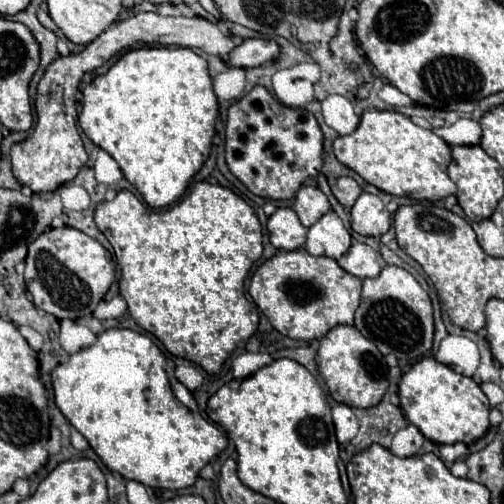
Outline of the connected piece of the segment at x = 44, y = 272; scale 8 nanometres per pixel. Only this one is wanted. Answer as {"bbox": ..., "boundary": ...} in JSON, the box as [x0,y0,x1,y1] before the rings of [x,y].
{"bbox":[24,228,116,320],"boundary":[[[52,228],[28,246],[24,270],[26,288],[32,294],[34,306],[58,320],[78,320],[90,316],[115,278],[116,268],[108,250],[76,228]]]}

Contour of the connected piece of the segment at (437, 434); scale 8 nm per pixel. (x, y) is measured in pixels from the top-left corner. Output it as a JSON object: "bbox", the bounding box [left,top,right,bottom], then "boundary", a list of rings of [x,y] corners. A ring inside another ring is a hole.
{"bbox":[400,358,490,444],"boundary":[[[422,358],[400,380],[400,408],[422,434],[438,444],[470,444],[488,430],[490,404],[482,388],[468,376],[454,372],[434,358]]]}

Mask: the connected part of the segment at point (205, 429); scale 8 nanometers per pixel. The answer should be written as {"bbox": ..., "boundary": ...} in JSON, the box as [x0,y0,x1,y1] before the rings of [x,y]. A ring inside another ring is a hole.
{"bbox":[52,328,228,490],"boundary":[[[110,328],[98,334],[98,340],[90,348],[72,354],[66,364],[56,366],[52,372],[52,384],[56,406],[88,440],[108,470],[150,488],[180,490],[196,482],[198,472],[228,446],[228,438],[220,428],[204,422],[190,390],[185,387],[185,392],[174,393],[164,370],[166,359],[166,354],[146,334]]]}

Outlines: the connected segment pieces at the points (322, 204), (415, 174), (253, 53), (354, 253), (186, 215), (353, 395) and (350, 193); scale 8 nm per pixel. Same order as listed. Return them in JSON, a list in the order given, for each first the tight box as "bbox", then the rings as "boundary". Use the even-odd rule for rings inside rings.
[{"bbox":[294,184,330,228],"boundary":[[[304,184],[296,194],[294,210],[296,210],[300,222],[306,228],[310,228],[322,214],[326,214],[330,210],[330,204],[328,204],[326,194],[318,186]]]},{"bbox":[334,108,456,200],"boundary":[[[372,108],[362,112],[358,128],[352,134],[334,140],[334,154],[368,184],[374,184],[392,196],[440,200],[456,194],[456,184],[446,174],[450,164],[450,146],[432,130],[420,128],[408,116],[392,110]]]},{"bbox":[230,38,280,68],"boundary":[[[250,38],[230,52],[230,64],[242,68],[256,68],[276,60],[278,54],[280,54],[280,46],[274,40]]]},{"bbox":[338,244,382,278],"boundary":[[[368,244],[350,246],[350,250],[338,260],[338,264],[358,278],[376,278],[382,270],[380,256]]]},{"bbox":[94,182,262,374],"boundary":[[[196,182],[192,190],[168,210],[152,210],[130,190],[120,190],[114,200],[96,206],[94,220],[114,248],[119,291],[128,304],[130,316],[138,326],[154,334],[170,354],[216,374],[238,342],[248,340],[256,332],[258,314],[252,314],[252,304],[246,300],[244,280],[252,264],[262,256],[262,226],[254,210],[232,190]]]},{"bbox":[316,326,388,408],"boundary":[[[334,326],[322,340],[316,355],[316,364],[330,396],[346,406],[372,408],[388,388],[388,366],[380,350],[366,340],[354,326]]]},{"bbox":[332,176,362,210],"boundary":[[[342,176],[342,178],[336,178],[336,182],[332,184],[332,192],[334,192],[334,196],[338,198],[338,202],[340,202],[346,210],[350,210],[350,208],[354,206],[356,198],[362,194],[362,188],[356,184],[354,178]]]}]

